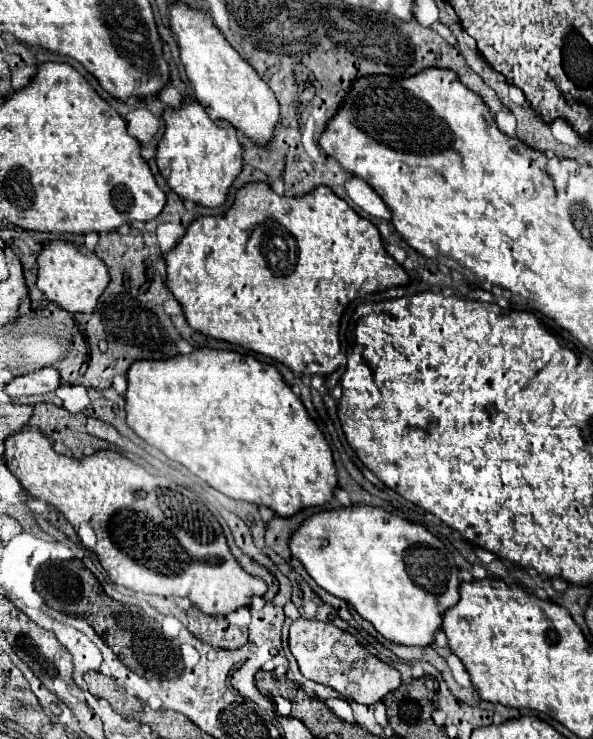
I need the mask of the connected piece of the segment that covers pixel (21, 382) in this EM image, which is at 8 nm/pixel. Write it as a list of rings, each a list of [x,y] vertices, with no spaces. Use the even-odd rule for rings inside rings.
[[[41,368],[23,376],[13,378],[3,390],[11,396],[29,396],[29,394],[47,394],[59,388],[59,372],[55,368]]]

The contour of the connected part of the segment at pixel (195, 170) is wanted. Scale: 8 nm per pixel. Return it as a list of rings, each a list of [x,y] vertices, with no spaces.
[[[199,102],[183,104],[181,110],[165,110],[165,134],[157,146],[157,166],[169,188],[183,200],[207,208],[219,208],[227,200],[227,192],[243,168],[243,148],[237,130],[227,122],[213,122]]]

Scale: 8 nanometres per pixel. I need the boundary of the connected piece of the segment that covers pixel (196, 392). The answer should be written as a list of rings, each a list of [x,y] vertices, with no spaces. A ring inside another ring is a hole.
[[[197,348],[191,354],[179,354],[179,356],[169,358],[169,360],[137,360],[129,368],[129,372],[127,372],[125,400],[127,400],[127,406],[125,406],[125,410],[127,410],[127,424],[135,430],[135,434],[139,434],[147,444],[159,448],[169,460],[183,464],[191,474],[195,474],[197,478],[205,480],[211,488],[219,490],[227,498],[245,500],[245,502],[259,504],[259,506],[267,506],[267,508],[271,508],[279,516],[293,516],[293,514],[297,514],[297,512],[301,512],[305,508],[323,506],[323,504],[333,500],[333,492],[337,488],[337,468],[335,468],[335,462],[333,462],[331,448],[329,448],[323,432],[317,428],[317,424],[307,414],[307,410],[301,404],[301,400],[283,382],[281,374],[271,364],[259,362],[253,356],[241,356],[239,352],[211,350],[211,348]]]

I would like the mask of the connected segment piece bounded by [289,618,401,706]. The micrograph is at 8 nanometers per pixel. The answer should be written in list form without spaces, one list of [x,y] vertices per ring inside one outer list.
[[[305,618],[295,620],[289,630],[289,650],[295,656],[299,670],[305,678],[325,684],[337,690],[347,700],[359,704],[367,704],[367,706],[377,704],[385,694],[401,686],[401,676],[397,668],[369,654],[349,632],[343,632],[333,624],[305,620]]]

